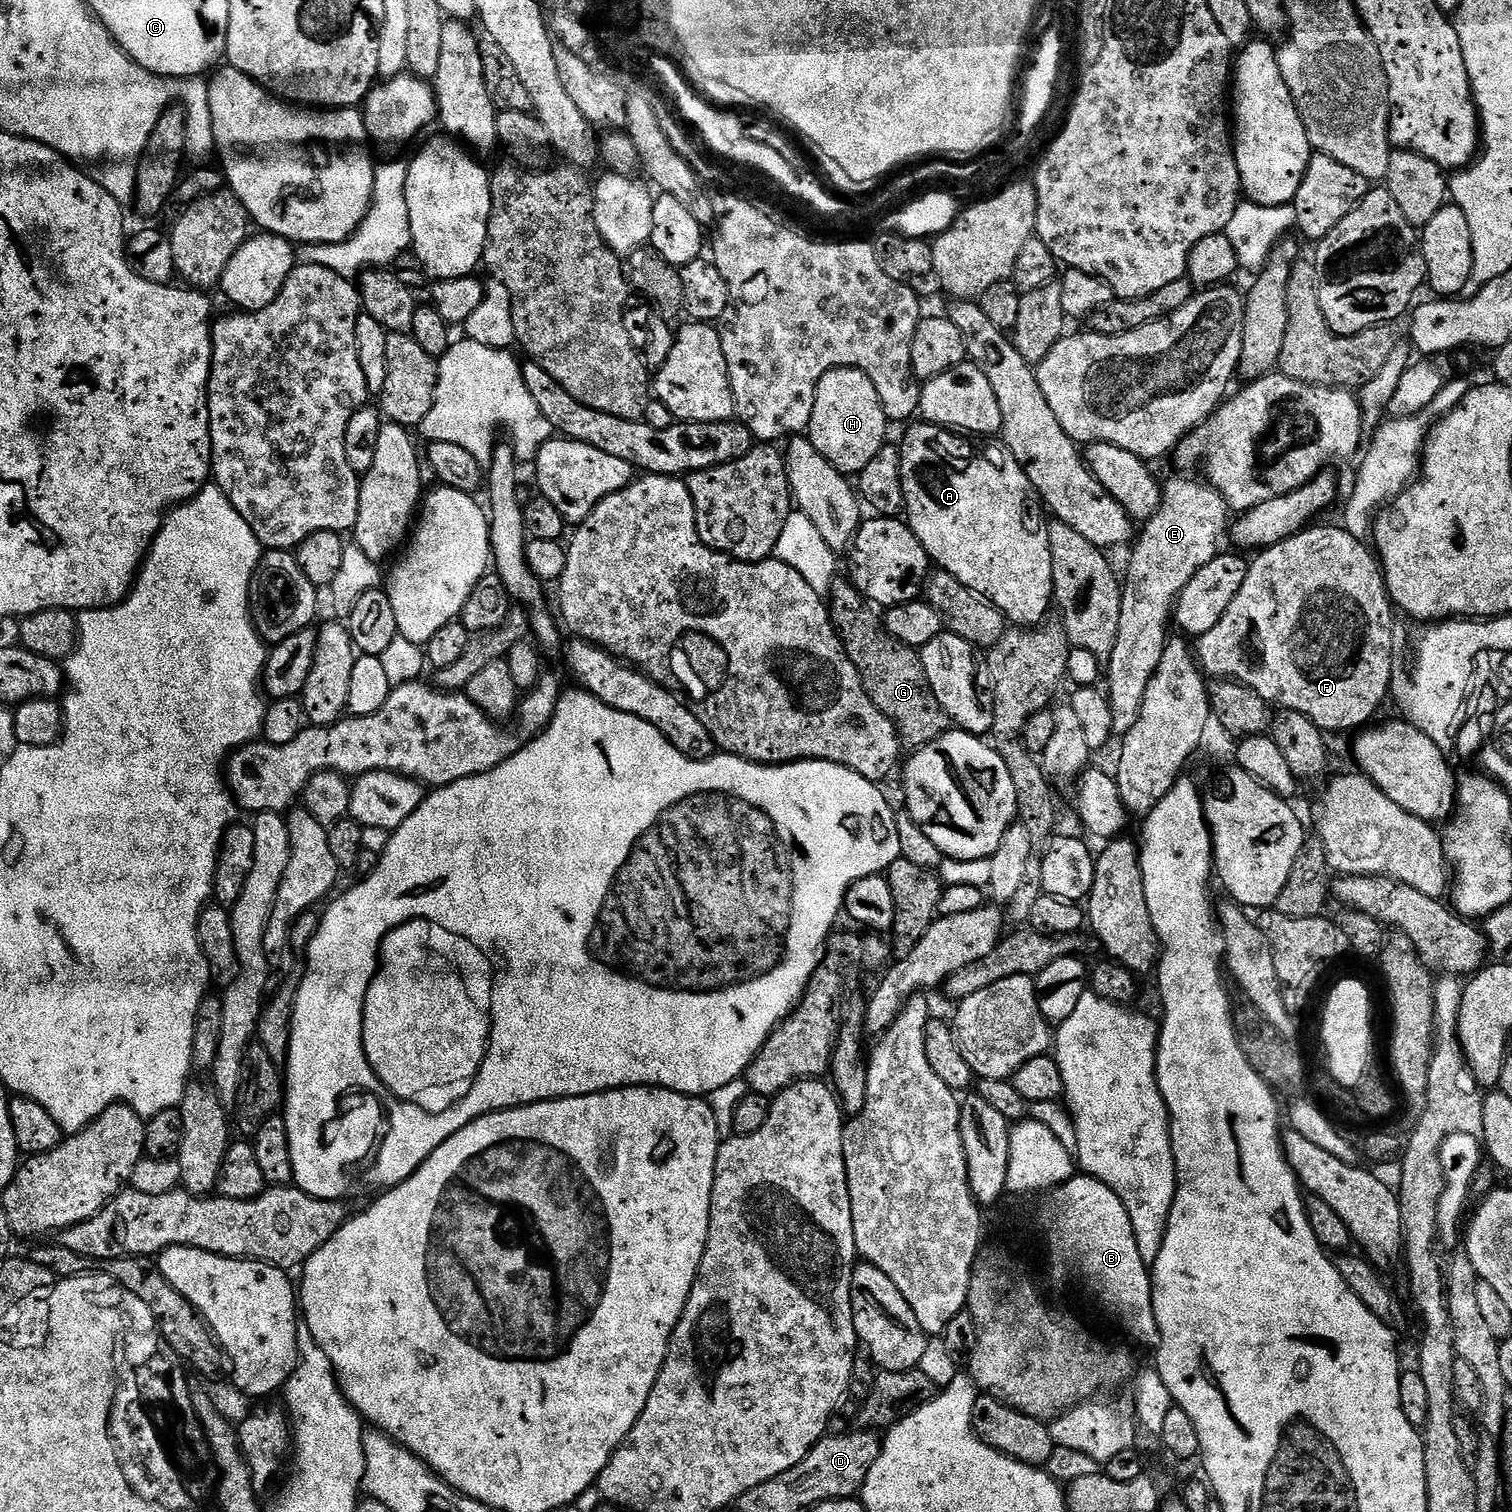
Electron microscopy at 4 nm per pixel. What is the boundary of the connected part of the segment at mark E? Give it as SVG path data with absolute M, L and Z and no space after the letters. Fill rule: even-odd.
M1164 480L1162 484L1162 491L1160 494L1160 505L1158 510L1149 520L1143 521L1141 530L1139 529L1138 535L1135 537L1134 543L1131 545L1130 551L1132 551L1132 557L1128 560L1128 580L1123 581L1122 595L1120 598L1120 617L1118 618L1118 638L1114 642L1114 650L1112 656L1106 661L1106 668L1108 668L1108 688L1106 687L1106 695L1110 706L1112 707L1113 718L1113 733L1117 737L1123 738L1130 726L1134 726L1134 722L1138 722L1138 714L1142 710L1142 698L1146 698L1146 686L1150 686L1150 678L1154 678L1154 670L1158 670L1158 662L1162 662L1162 654L1164 653L1164 646L1170 639L1170 633L1168 633L1168 624L1170 628L1170 621L1174 616L1174 609L1176 606L1176 600L1182 594L1182 590L1190 582L1190 578L1194 578L1194 574L1198 574L1198 570L1202 570L1202 566L1206 566L1206 562L1210 562L1215 556L1221 555L1222 548L1220 543L1226 540L1226 533L1230 528L1230 509L1227 502L1222 498L1222 494L1218 489L1213 488L1211 484L1200 480Z

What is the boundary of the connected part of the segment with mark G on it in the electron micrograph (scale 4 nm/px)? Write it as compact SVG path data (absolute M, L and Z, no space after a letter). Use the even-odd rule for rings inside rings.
M837 578L832 581L832 589L826 594L828 614L832 624L840 636L842 646L854 662L858 674L862 678L862 686L866 694L894 722L896 736L905 749L924 748L934 742L943 732L949 731L950 721L946 710L938 706L938 698L934 698L934 690L930 690L930 682L926 678L926 670L922 670L922 658L919 651L894 638L884 628L883 619L871 612L869 601L848 578Z

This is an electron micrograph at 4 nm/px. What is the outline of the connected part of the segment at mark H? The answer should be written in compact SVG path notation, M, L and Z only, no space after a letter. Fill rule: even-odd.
M831 368L818 382L818 390L814 394L814 414L810 414L810 426L807 430L808 441L834 466L839 472L845 474L859 474L878 450L886 447L884 440L888 436L890 421L888 415L882 410L882 402L878 398L878 390L874 390L874 382L862 374L857 368Z

